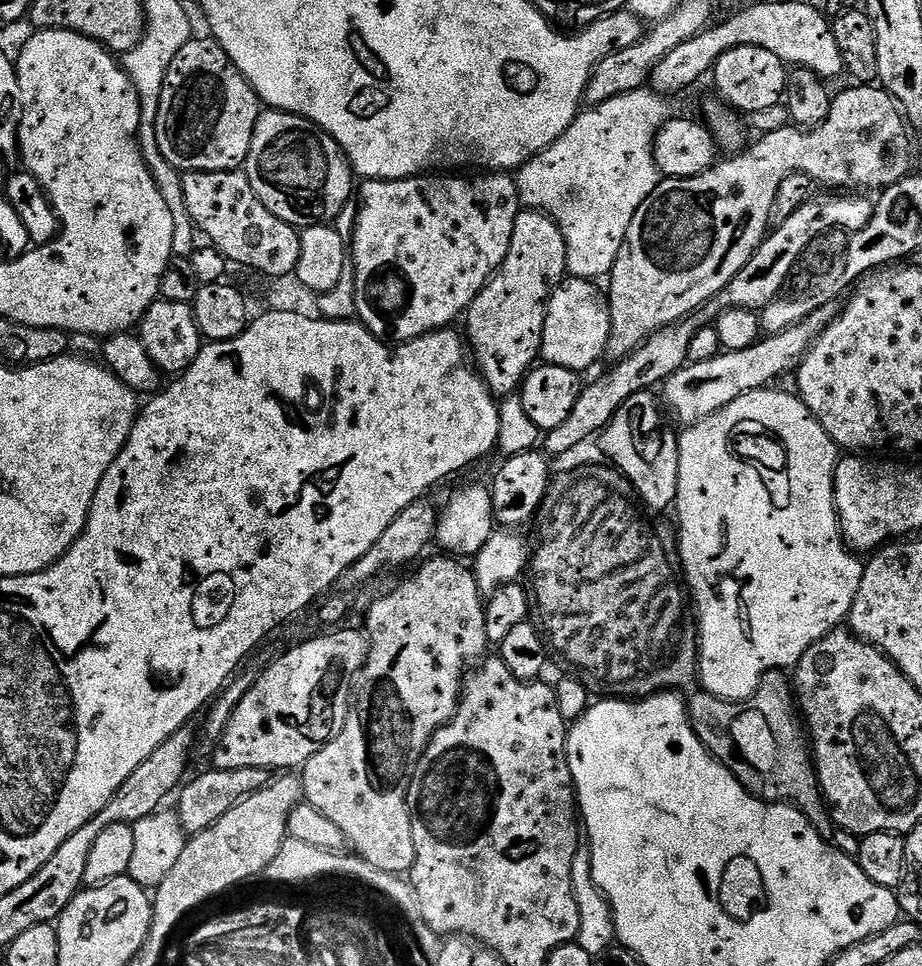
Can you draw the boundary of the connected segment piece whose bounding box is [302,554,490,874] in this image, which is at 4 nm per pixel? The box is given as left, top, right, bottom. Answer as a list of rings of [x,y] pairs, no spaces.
[[[439,554],[433,560],[425,559],[423,563],[415,569],[413,576],[408,576],[393,592],[388,592],[385,596],[380,596],[368,608],[368,628],[366,635],[370,645],[368,657],[362,666],[362,670],[355,673],[352,686],[352,698],[348,706],[348,717],[343,728],[328,741],[324,747],[320,748],[302,765],[302,783],[304,786],[304,800],[314,810],[326,814],[330,822],[335,822],[342,829],[345,839],[349,845],[354,847],[355,855],[361,856],[367,864],[373,864],[378,870],[383,872],[394,872],[397,874],[411,873],[416,861],[416,851],[414,850],[414,838],[412,837],[412,815],[408,809],[408,791],[414,770],[426,750],[426,746],[432,740],[432,735],[442,727],[449,724],[454,718],[456,708],[460,705],[462,697],[462,685],[466,680],[466,669],[468,660],[479,661],[485,655],[484,651],[490,648],[488,635],[486,634],[486,618],[484,609],[486,607],[485,597],[480,591],[476,581],[475,571],[471,567],[463,568],[461,561],[456,558],[449,558],[447,555]]]

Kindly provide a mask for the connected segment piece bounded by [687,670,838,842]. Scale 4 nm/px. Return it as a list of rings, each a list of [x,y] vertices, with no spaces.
[[[780,670],[767,672],[759,690],[743,702],[720,700],[703,690],[697,691],[692,704],[687,705],[690,723],[696,730],[697,740],[703,742],[713,757],[726,765],[753,796],[762,802],[792,805],[807,816],[816,835],[828,842],[838,829],[816,776],[814,753],[798,711],[793,681],[784,676],[787,675]]]

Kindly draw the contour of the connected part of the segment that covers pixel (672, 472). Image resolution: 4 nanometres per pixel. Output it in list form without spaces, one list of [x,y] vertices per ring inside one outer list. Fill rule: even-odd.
[[[641,394],[626,398],[626,402],[616,412],[616,419],[599,433],[600,448],[608,452],[609,461],[621,469],[632,481],[638,493],[638,500],[645,509],[673,507],[678,494],[678,458],[680,442],[672,428],[664,421],[665,409],[661,401],[652,394]]]

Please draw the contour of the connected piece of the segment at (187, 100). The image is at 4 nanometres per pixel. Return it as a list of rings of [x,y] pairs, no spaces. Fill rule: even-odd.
[[[194,38],[186,46],[182,46],[182,50],[178,50],[174,62],[170,62],[170,70],[166,70],[166,82],[162,86],[162,98],[158,102],[158,118],[156,119],[158,150],[162,154],[162,158],[166,158],[166,162],[170,162],[170,166],[174,166],[182,174],[185,172],[235,172],[243,169],[248,162],[250,142],[254,138],[254,126],[258,122],[261,111],[260,97],[252,89],[246,77],[238,70],[238,66],[234,66],[234,62],[226,54],[226,50],[222,50],[222,46],[211,38],[205,38],[205,40]]]

